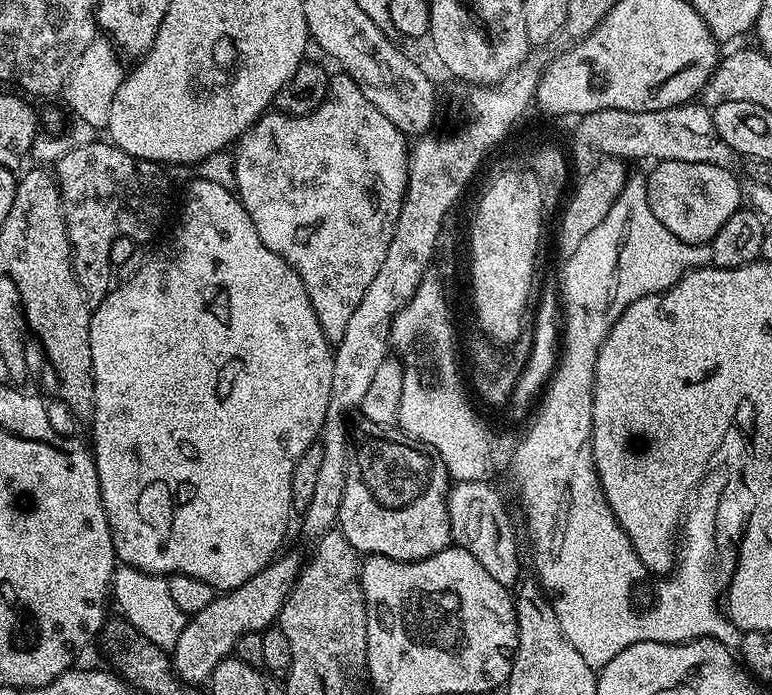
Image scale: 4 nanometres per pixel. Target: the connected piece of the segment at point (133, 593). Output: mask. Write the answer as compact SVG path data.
M127 566L117 567L116 573L112 576L111 599L120 607L120 612L129 625L136 628L143 639L159 648L171 650L178 642L178 634L188 624L188 617L182 610L178 610L177 604L174 603L174 597L170 595L170 586L168 577L155 576L149 572L143 572L137 568Z

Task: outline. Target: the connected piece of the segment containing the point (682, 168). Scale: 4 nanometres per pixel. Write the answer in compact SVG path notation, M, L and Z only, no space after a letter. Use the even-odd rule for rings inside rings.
M661 160L652 173L647 173L646 194L654 218L682 242L707 244L722 230L726 218L742 206L742 184L736 181L732 168L706 162L670 162Z

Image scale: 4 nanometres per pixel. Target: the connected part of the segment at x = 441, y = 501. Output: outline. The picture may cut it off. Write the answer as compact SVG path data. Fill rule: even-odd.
M357 419L350 428L346 494L342 494L342 506L338 510L338 531L348 539L357 553L385 556L402 562L425 560L452 544L448 513L449 487L447 466L435 449L409 436L399 427Z

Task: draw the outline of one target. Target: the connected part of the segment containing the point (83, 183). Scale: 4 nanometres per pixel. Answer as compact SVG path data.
M111 142L78 144L54 165L56 185L60 188L60 201L68 241L72 247L72 269L82 286L82 294L89 305L101 304L114 284L114 265L110 262L110 246L125 236L137 242L148 240L164 224L164 195L168 192L165 169L152 160L139 160Z

